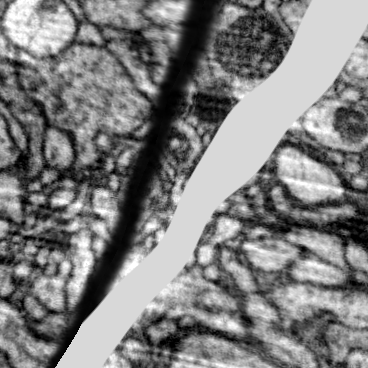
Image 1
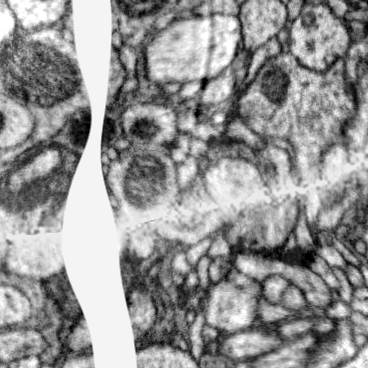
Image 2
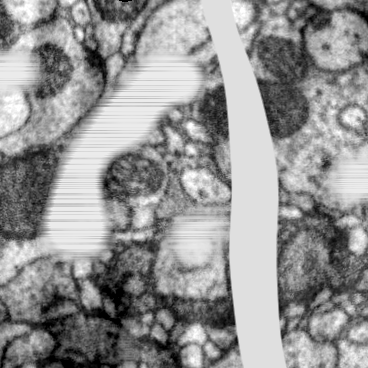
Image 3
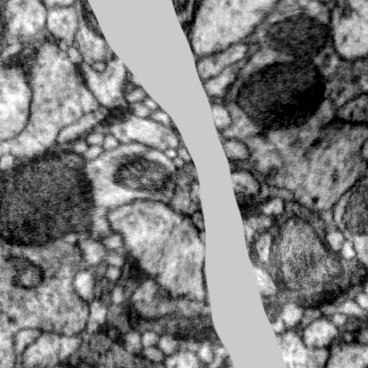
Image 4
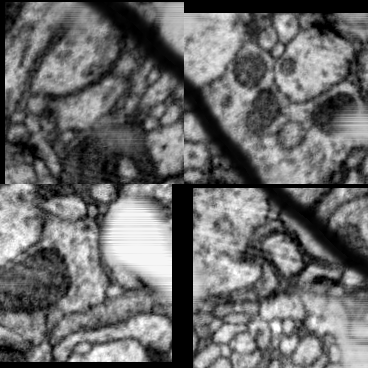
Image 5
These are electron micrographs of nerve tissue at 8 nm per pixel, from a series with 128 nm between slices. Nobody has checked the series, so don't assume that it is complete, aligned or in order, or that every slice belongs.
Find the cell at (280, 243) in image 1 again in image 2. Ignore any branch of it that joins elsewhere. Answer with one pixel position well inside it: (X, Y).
(141, 246)

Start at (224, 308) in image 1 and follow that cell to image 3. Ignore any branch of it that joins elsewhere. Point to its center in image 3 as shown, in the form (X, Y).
(196, 333)

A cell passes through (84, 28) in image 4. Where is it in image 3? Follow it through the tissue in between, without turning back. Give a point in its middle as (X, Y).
(110, 20)

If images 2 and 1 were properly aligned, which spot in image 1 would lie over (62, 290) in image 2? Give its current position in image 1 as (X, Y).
(296, 301)

